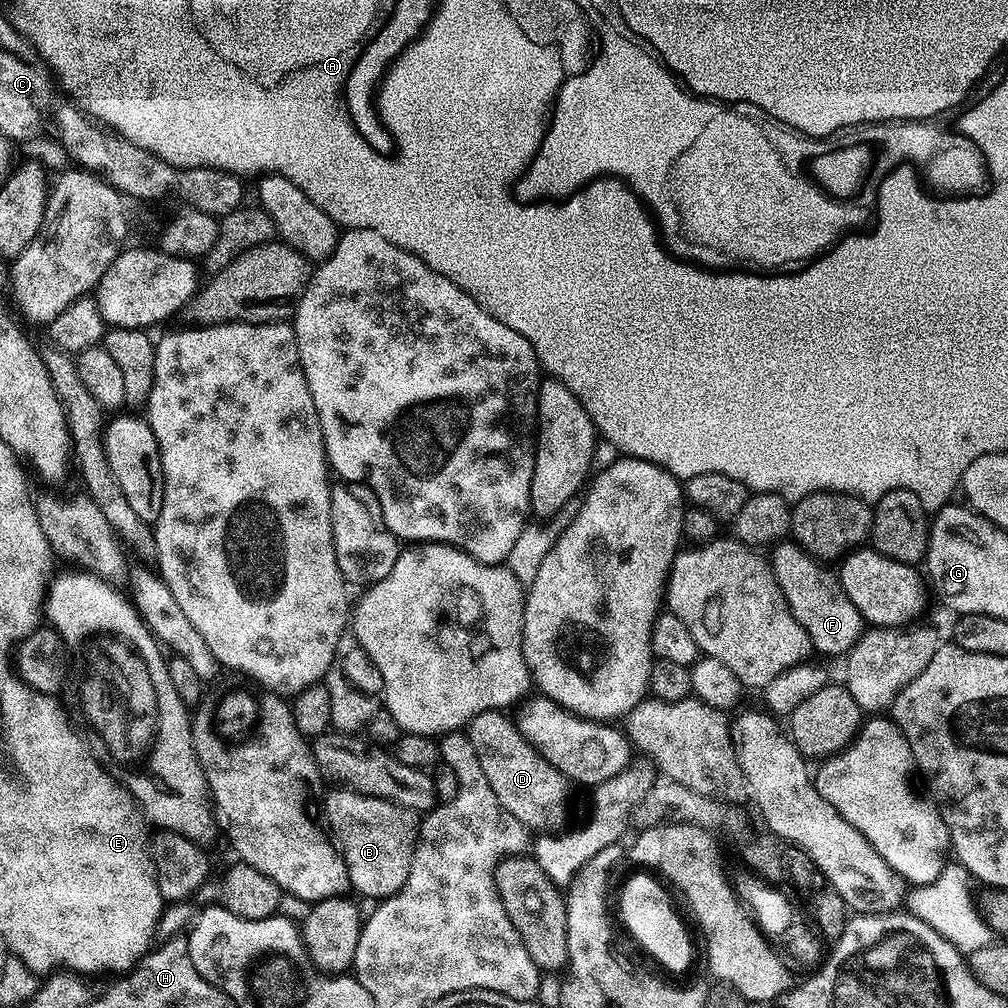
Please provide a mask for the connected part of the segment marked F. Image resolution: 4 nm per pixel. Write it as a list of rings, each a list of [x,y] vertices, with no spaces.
[[[780,542],[771,549],[770,563],[772,573],[782,590],[792,616],[806,630],[813,649],[828,656],[843,657],[852,649],[866,631],[866,622],[860,611],[850,602],[842,590],[839,579],[827,572],[821,561],[807,555],[795,542]]]

